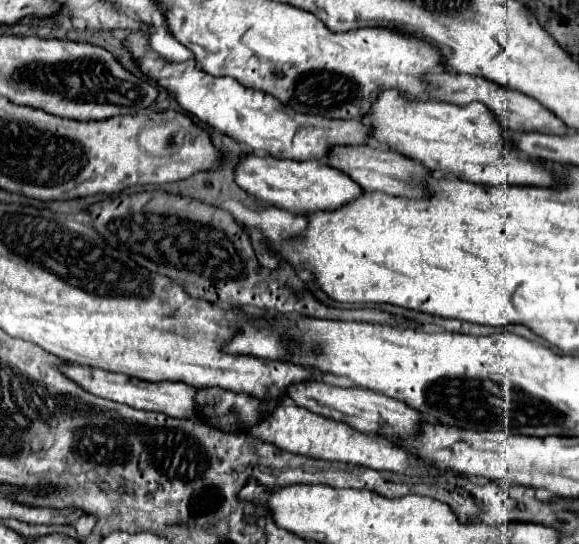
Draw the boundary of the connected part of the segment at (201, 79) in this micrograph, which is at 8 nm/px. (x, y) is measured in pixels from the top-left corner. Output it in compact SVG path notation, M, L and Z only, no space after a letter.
M145 30L131 32L127 36L127 46L147 76L155 78L159 86L177 94L177 102L183 110L195 114L199 120L211 124L219 132L239 140L255 154L291 160L325 160L337 146L367 146L373 138L373 128L361 120L331 120L325 116L299 114L293 112L293 108L279 104L265 92L245 88L233 78L217 78L199 70L195 60L181 64L167 62L151 50L149 34Z

